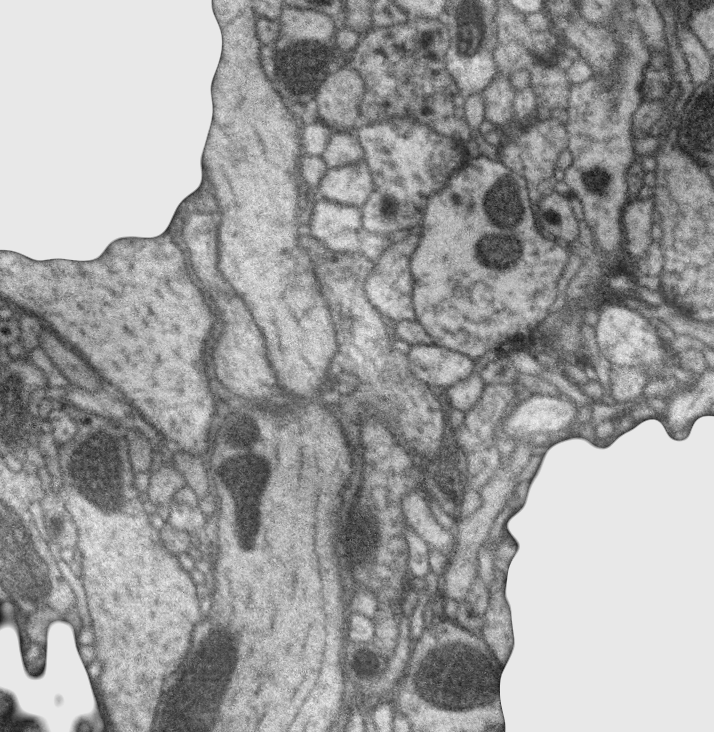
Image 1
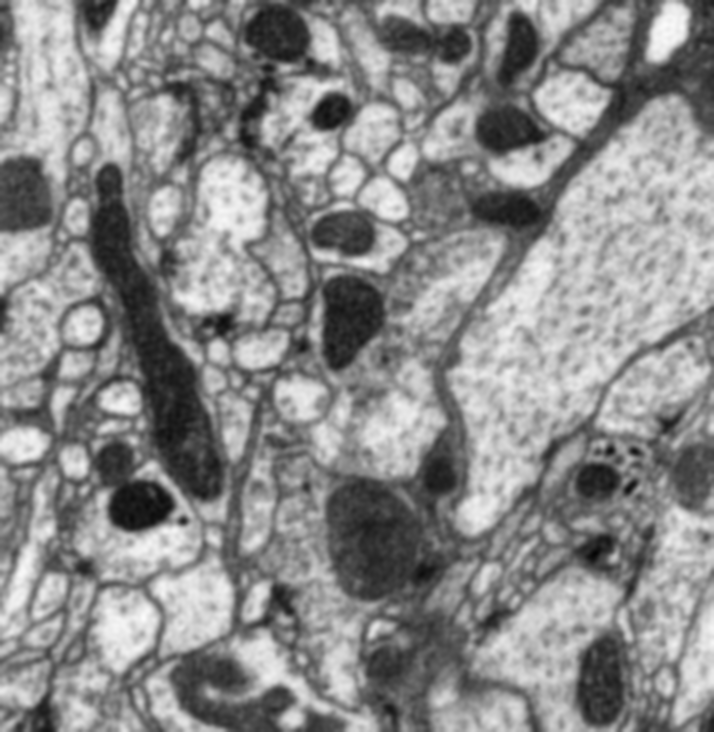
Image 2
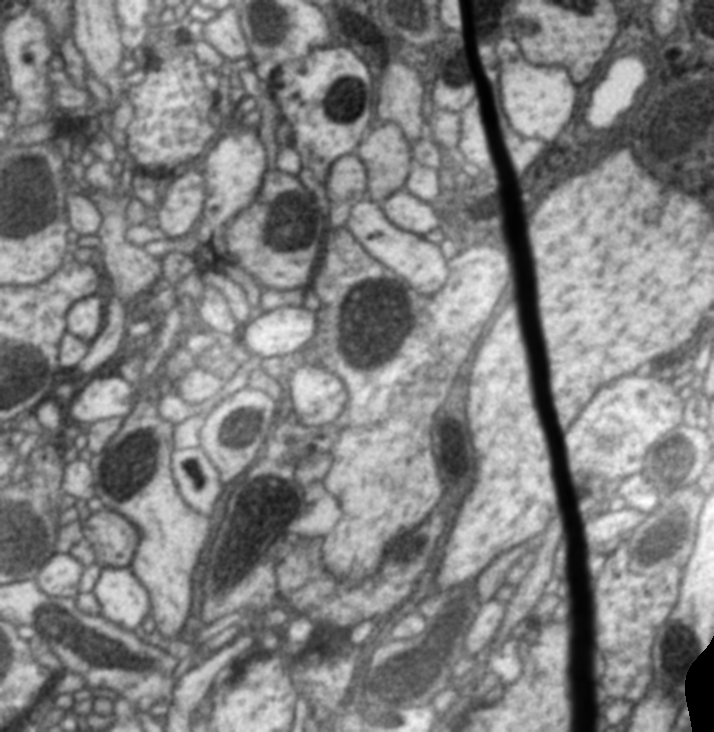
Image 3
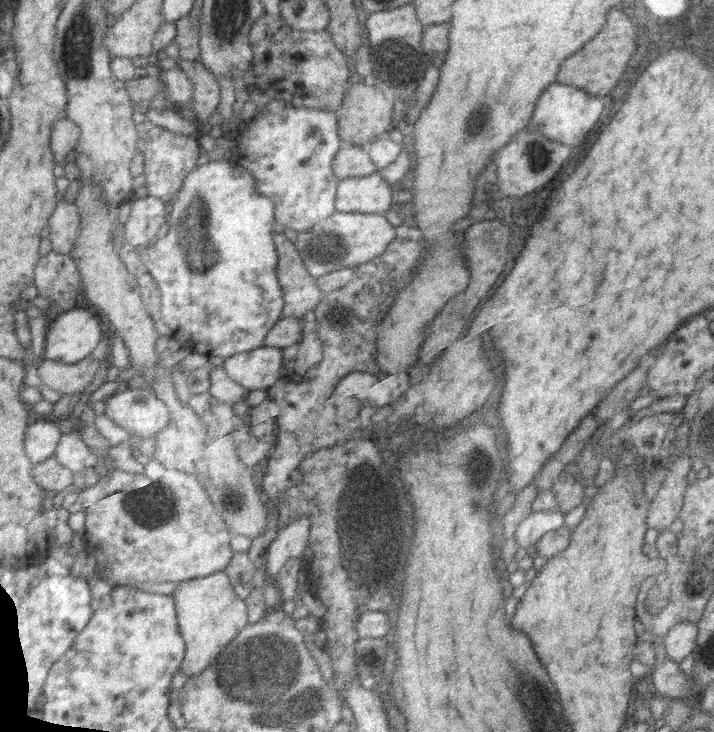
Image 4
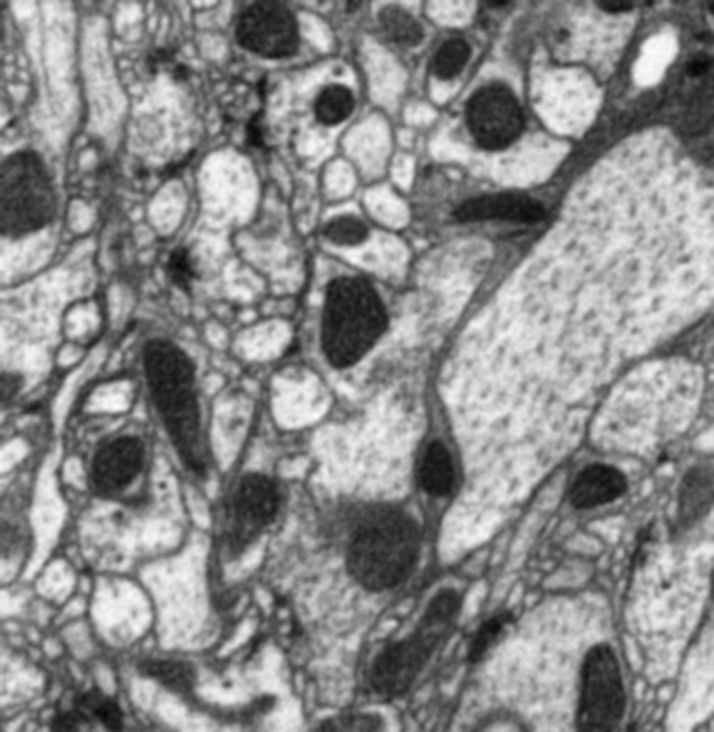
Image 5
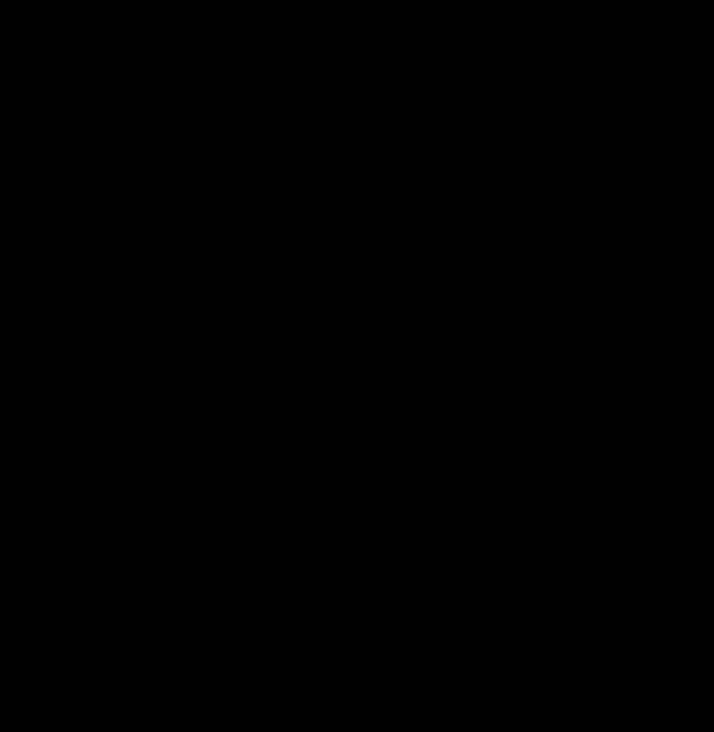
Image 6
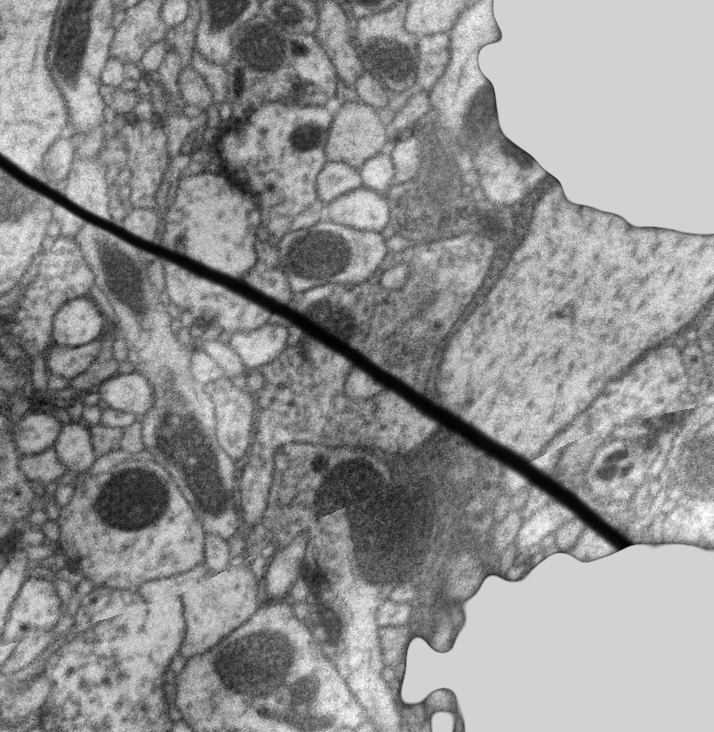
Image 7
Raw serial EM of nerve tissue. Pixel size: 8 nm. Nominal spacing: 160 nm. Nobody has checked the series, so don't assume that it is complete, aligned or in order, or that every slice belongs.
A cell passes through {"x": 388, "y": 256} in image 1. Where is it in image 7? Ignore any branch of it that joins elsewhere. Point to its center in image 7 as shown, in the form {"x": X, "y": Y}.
{"x": 265, "y": 281}

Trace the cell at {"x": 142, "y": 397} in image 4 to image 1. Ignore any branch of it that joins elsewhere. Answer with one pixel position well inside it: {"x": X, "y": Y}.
{"x": 550, "y": 414}

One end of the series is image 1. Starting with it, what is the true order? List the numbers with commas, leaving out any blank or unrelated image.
1, 4, 7, 2, 5, 3

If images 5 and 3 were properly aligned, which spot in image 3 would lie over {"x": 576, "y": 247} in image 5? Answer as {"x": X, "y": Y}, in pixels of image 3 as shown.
{"x": 549, "y": 251}

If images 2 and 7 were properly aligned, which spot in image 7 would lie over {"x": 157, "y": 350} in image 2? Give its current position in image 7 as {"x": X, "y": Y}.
{"x": 151, "y": 342}

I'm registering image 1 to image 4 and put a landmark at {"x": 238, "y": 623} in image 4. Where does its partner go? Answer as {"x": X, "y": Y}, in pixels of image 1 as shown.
{"x": 488, "y": 628}

